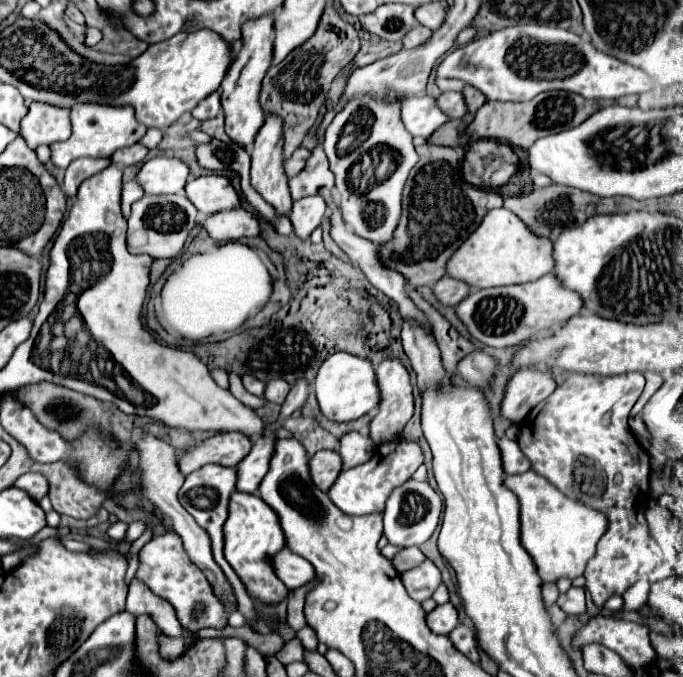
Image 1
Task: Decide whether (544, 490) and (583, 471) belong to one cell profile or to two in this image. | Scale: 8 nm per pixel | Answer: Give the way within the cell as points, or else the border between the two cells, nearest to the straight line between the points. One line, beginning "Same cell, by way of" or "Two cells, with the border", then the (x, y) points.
Two cells, with the border (531, 470), (534, 470), (542, 477), (546, 477), (564, 495), (575, 498), (582, 505), (594, 508), (607, 517), (608, 528), (597, 542), (594, 555)

